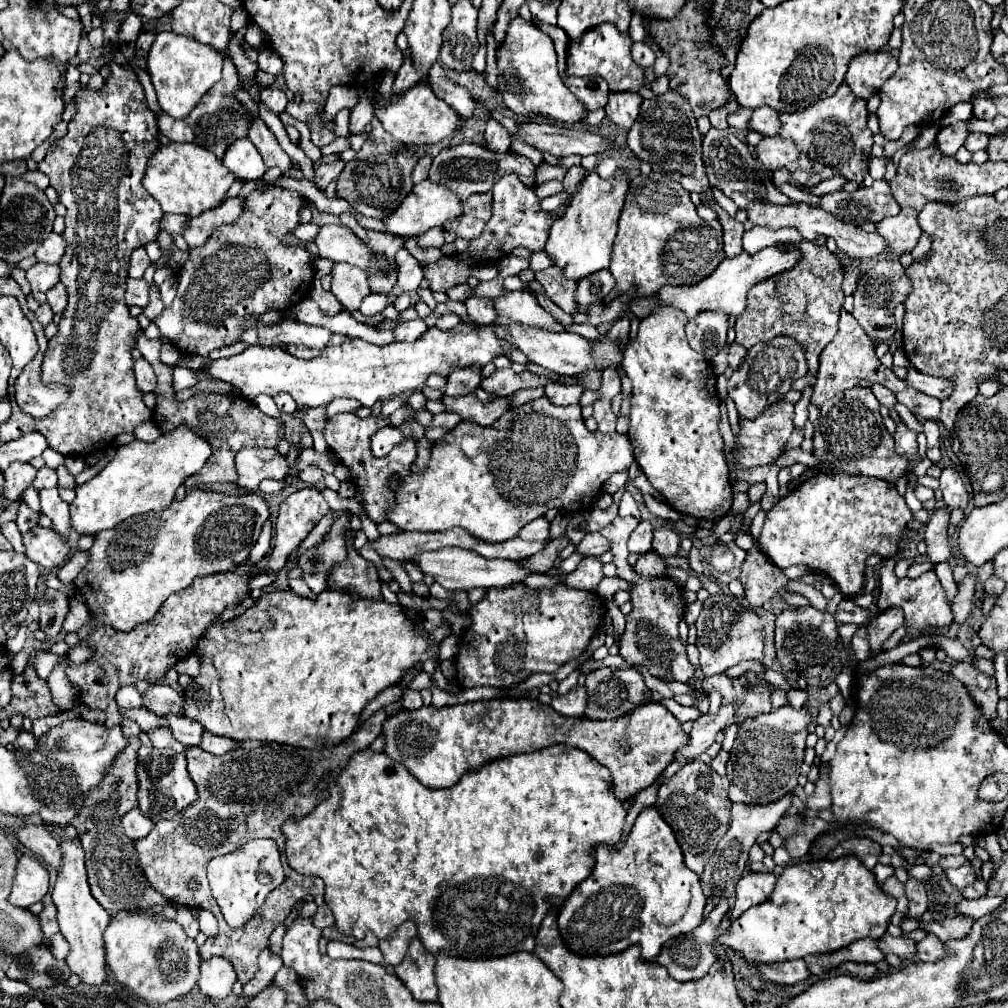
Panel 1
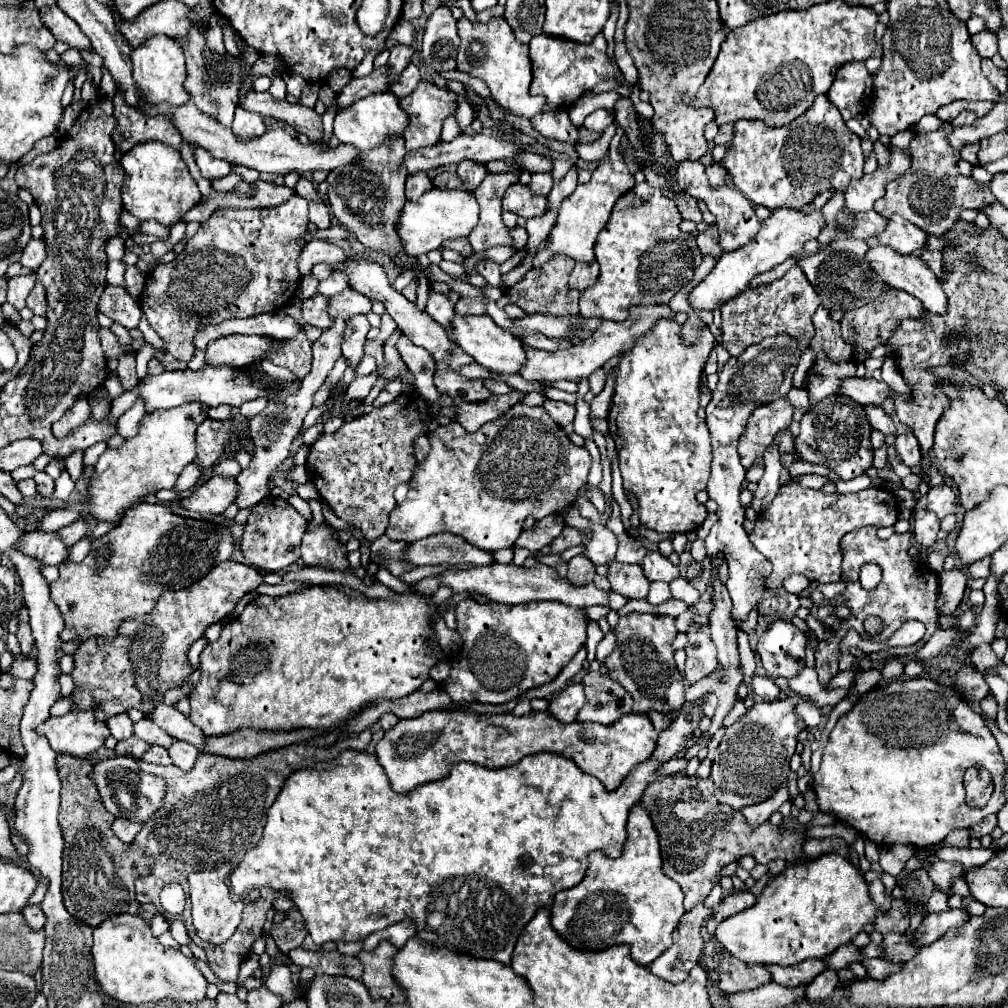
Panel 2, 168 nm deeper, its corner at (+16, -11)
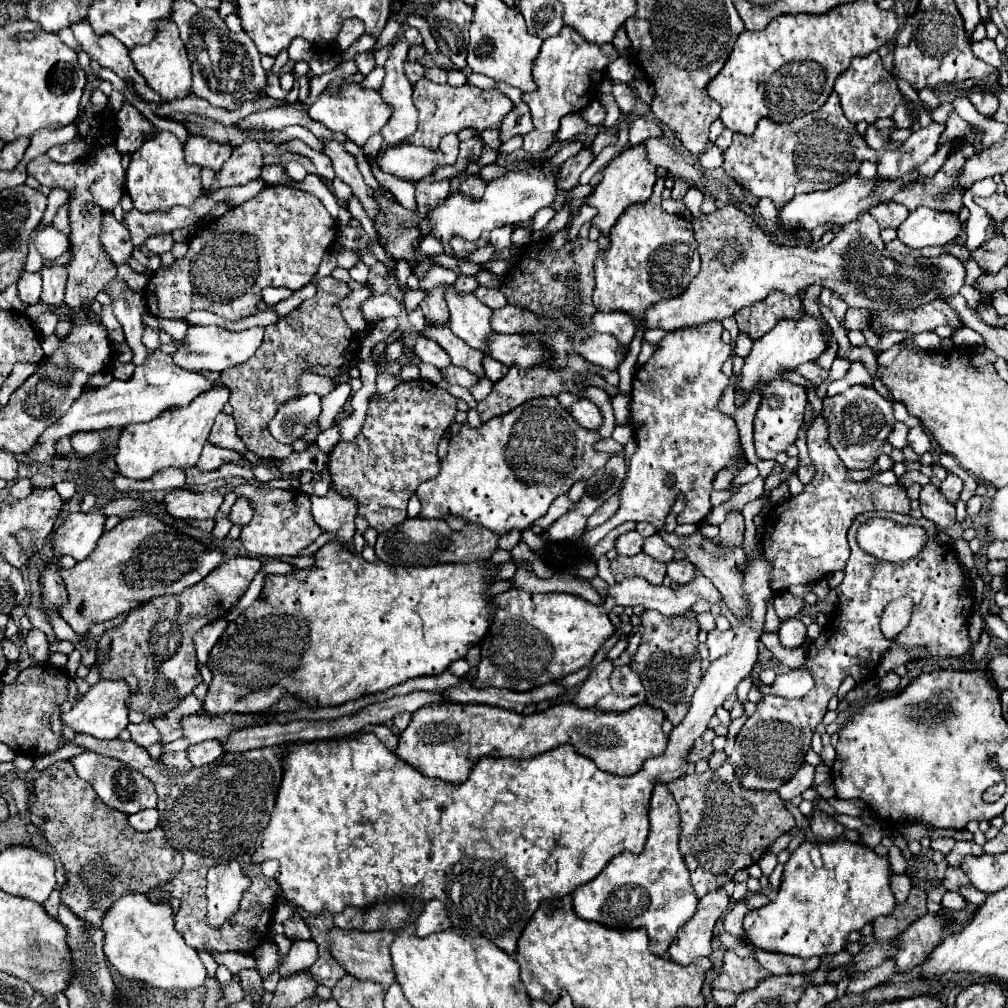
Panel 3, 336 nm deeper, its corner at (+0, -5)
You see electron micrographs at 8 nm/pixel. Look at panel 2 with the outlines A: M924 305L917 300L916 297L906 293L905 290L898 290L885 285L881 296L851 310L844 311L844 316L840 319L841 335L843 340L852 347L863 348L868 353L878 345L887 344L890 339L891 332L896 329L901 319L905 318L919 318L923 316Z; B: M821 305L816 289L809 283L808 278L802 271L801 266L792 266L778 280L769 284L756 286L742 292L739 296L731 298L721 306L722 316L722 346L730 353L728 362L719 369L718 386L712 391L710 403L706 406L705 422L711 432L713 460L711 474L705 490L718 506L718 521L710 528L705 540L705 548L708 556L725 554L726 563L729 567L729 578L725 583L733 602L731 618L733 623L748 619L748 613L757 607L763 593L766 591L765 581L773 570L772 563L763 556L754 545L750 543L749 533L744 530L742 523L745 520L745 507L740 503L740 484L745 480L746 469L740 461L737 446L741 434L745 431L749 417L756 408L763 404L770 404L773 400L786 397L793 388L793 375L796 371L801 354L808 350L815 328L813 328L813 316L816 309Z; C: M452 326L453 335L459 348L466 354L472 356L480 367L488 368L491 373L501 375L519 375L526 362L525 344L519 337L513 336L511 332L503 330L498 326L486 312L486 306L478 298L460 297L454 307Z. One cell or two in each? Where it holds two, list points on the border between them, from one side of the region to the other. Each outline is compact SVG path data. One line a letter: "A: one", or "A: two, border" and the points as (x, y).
A: one
B: two, border (802, 353), (789, 336), (781, 333), (765, 337), (731, 357)
C: two, border (486, 314), (470, 315), (455, 315)

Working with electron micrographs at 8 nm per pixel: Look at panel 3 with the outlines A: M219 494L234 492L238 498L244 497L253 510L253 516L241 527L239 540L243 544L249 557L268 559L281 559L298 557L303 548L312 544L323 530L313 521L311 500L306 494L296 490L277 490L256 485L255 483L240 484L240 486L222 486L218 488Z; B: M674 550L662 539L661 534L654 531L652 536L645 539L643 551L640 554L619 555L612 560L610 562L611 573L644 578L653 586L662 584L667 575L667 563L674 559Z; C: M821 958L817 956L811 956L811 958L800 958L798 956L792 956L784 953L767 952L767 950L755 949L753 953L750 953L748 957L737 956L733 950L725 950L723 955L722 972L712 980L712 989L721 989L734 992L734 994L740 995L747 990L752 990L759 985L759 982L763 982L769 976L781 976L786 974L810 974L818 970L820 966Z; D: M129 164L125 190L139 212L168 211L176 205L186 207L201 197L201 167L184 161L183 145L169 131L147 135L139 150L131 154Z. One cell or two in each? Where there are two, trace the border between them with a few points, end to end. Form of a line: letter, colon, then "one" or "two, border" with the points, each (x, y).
A: one
B: two, border (643, 552), (655, 558), (666, 563)
C: two, border (753, 952), (755, 959), (770, 975)
D: one

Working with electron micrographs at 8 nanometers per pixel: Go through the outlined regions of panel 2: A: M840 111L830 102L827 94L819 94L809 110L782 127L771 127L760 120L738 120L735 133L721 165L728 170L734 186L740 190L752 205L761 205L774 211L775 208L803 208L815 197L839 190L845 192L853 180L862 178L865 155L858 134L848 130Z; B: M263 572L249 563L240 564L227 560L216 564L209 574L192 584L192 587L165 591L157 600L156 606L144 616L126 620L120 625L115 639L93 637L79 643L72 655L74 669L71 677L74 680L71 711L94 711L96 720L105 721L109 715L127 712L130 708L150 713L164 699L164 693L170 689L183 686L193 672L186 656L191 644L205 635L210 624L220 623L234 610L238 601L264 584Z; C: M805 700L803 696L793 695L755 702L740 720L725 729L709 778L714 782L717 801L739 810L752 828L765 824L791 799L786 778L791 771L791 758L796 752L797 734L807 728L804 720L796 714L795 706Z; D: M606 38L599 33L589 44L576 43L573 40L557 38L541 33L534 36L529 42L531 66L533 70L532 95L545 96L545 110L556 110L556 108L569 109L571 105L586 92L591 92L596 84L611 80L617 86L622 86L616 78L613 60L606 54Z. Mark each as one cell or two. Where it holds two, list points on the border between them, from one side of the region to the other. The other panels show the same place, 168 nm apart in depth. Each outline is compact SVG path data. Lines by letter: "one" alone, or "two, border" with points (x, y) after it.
A: one
B: one
C: two, border (785, 783), (767, 799), (742, 807), (739, 810)
D: one

